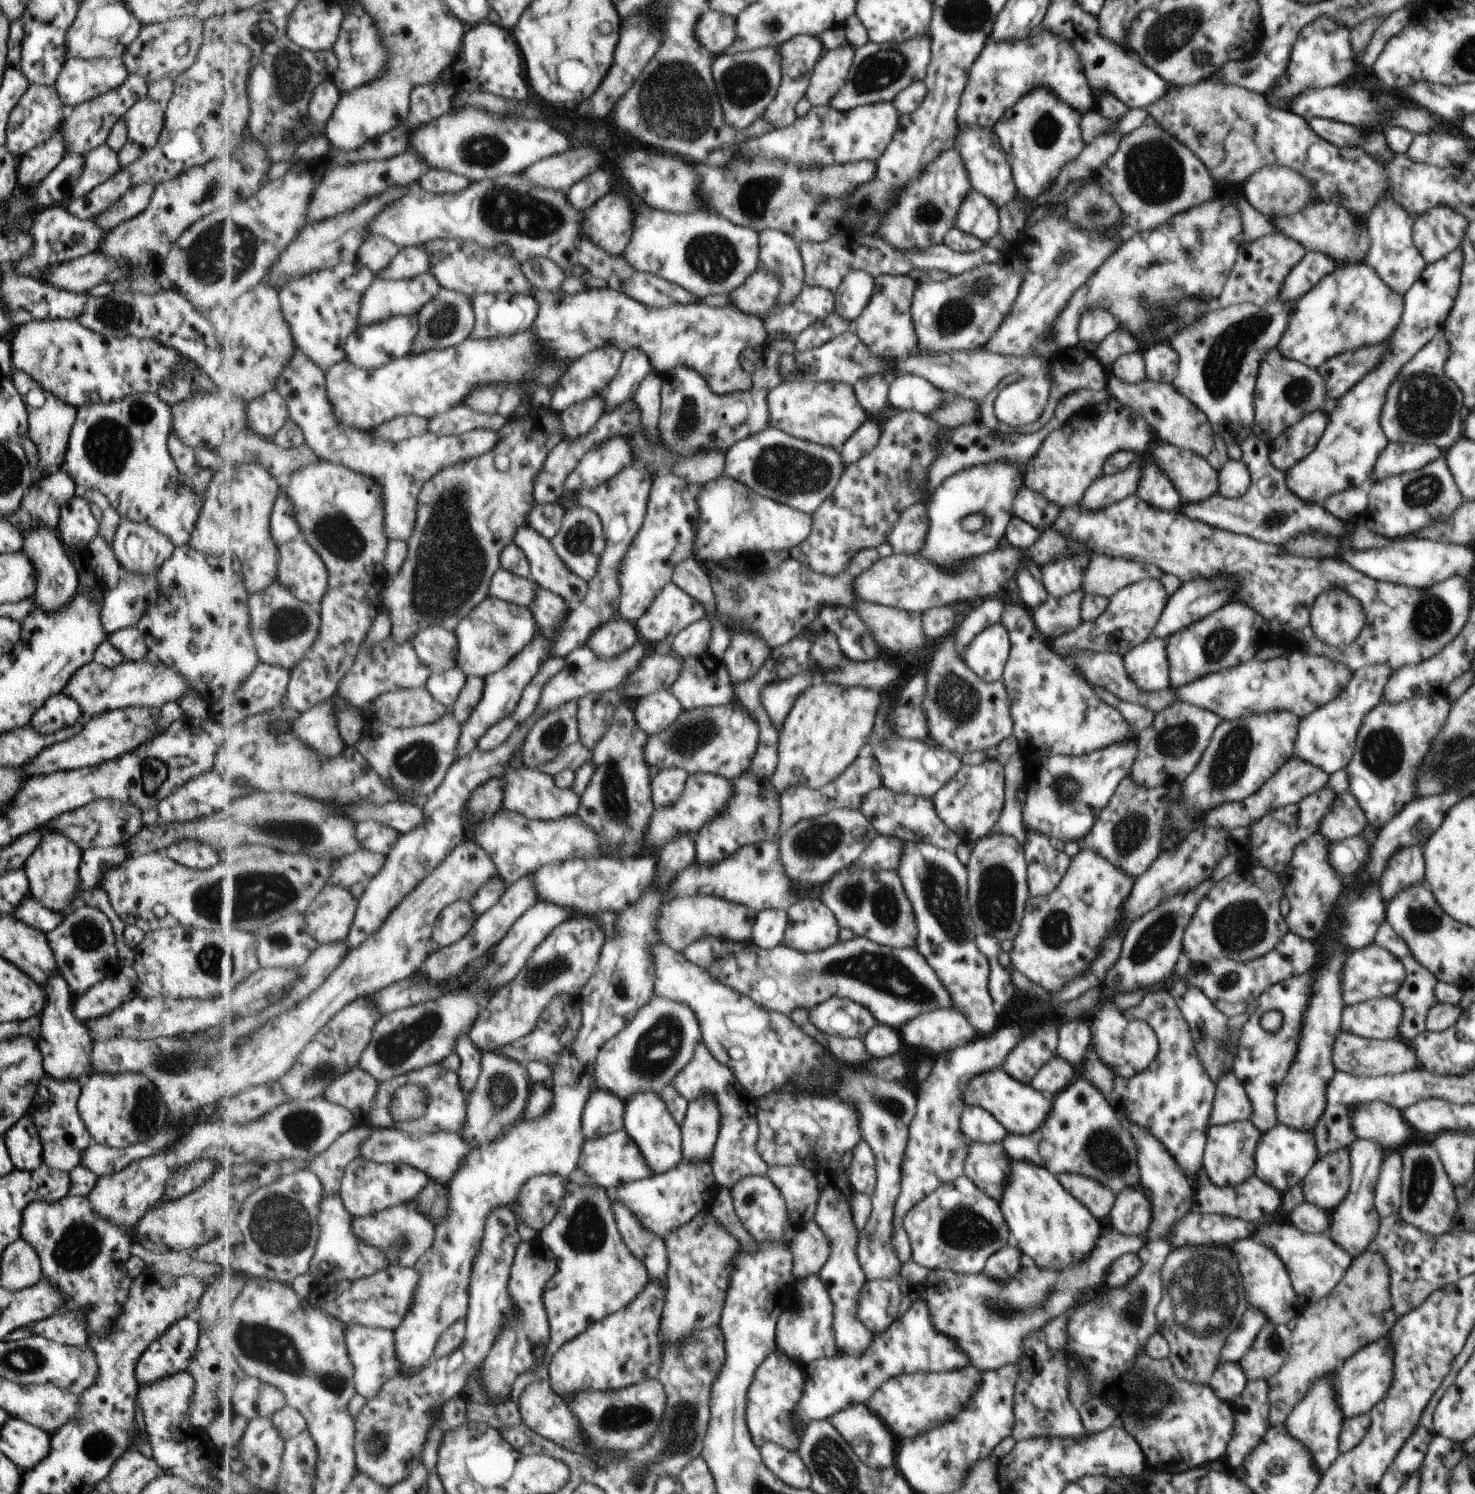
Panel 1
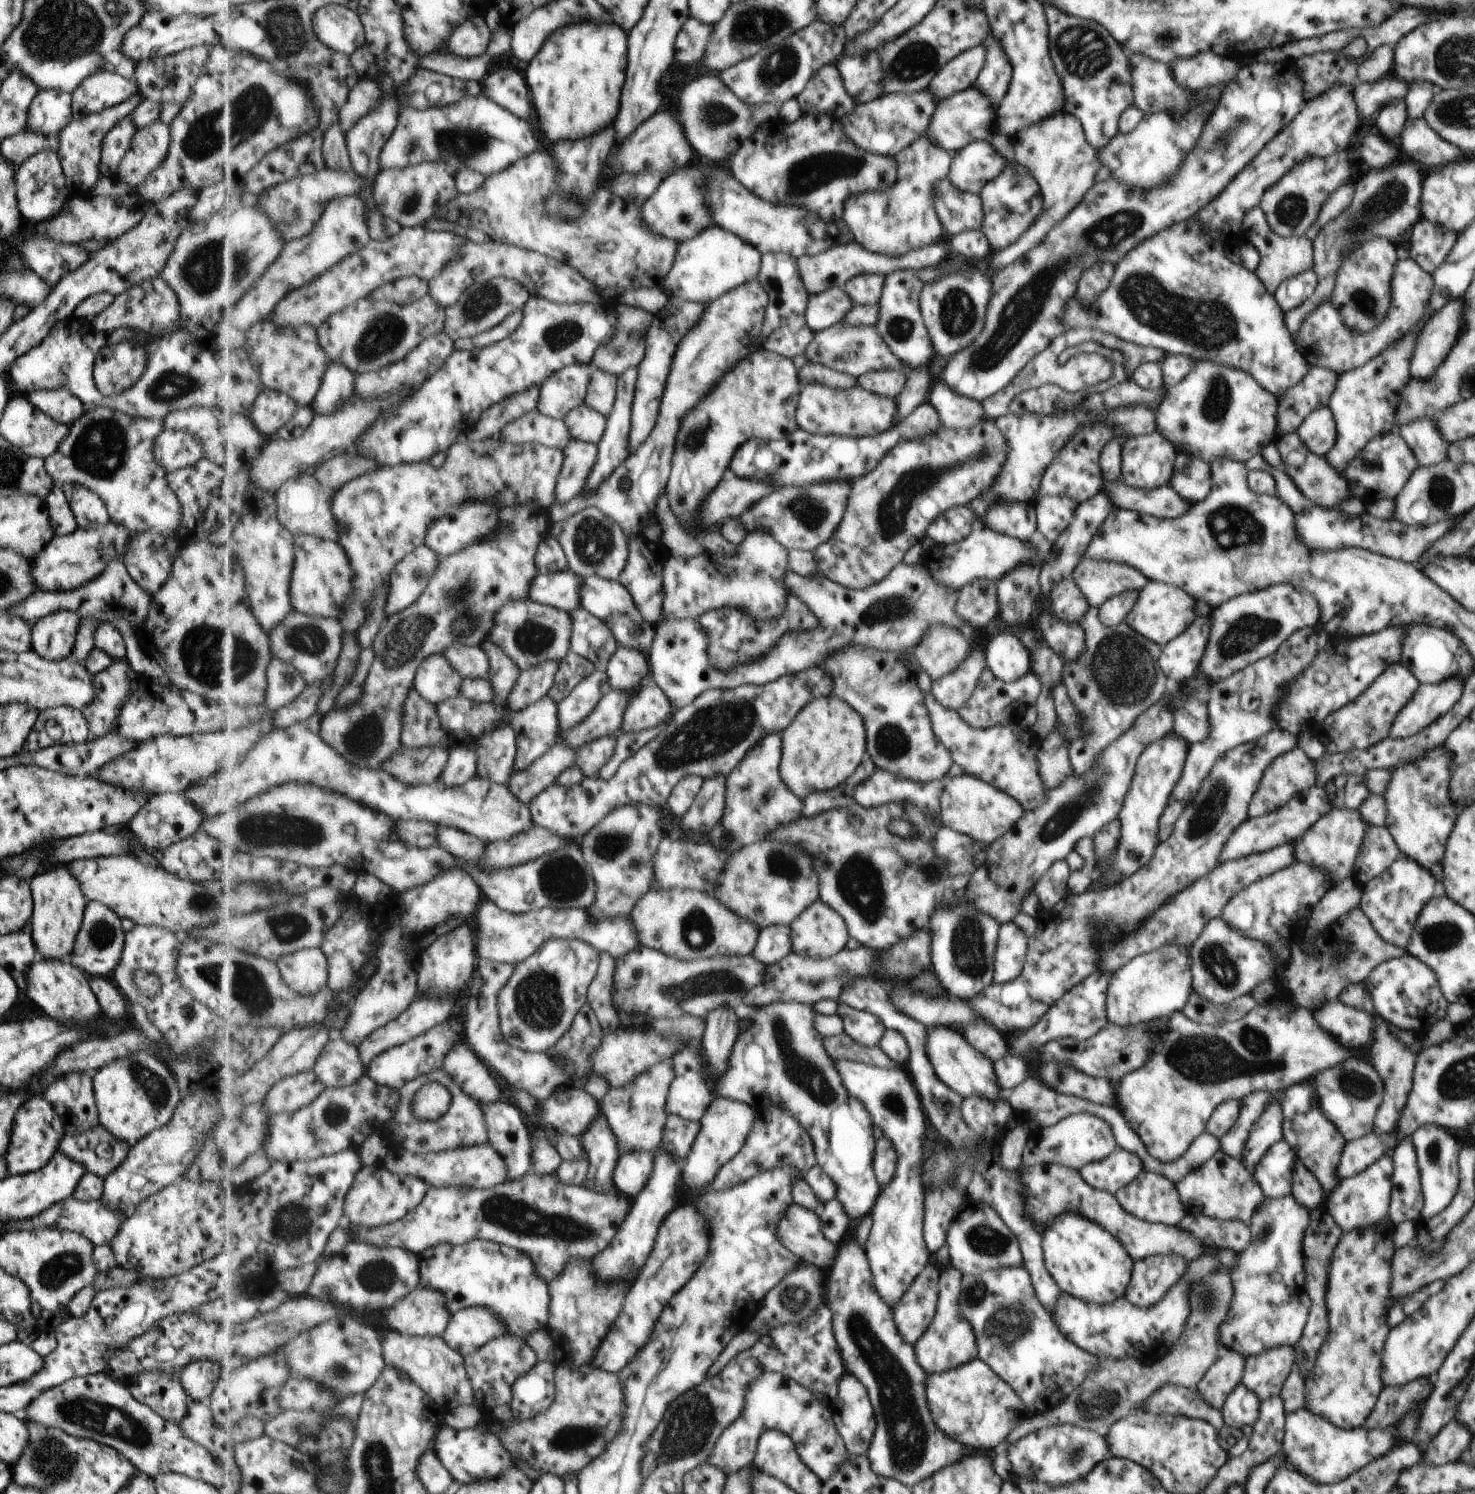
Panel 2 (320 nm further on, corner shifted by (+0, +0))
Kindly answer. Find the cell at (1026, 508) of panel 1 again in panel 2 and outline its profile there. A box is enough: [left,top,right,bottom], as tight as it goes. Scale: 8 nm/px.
[1033,495,1079,543]

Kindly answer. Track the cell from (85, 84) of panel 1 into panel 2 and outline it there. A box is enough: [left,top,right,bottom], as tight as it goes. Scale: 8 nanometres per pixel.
[70,71,137,120]

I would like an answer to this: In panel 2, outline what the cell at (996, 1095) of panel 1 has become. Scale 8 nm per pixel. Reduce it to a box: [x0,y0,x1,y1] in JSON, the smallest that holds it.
[925,1026,1002,1099]

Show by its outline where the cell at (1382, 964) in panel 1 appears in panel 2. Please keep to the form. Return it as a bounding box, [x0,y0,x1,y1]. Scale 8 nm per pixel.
[1362,954,1448,1039]

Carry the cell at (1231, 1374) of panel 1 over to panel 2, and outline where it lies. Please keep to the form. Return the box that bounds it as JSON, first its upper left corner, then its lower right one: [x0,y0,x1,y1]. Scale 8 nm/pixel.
[1220,1383,1260,1432]

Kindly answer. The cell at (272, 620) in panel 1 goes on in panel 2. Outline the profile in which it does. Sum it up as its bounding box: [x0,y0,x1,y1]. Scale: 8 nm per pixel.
[269,610,345,685]

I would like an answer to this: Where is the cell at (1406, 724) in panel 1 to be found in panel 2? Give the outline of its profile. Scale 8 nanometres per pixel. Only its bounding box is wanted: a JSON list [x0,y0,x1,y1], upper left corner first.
[1383,746,1457,885]

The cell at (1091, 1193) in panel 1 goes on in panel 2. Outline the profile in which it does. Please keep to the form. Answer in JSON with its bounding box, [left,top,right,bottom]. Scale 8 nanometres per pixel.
[1078,1148,1142,1195]

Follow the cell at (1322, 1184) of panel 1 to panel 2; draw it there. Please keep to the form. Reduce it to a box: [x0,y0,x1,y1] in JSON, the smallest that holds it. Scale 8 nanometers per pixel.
[1323,1154,1392,1233]

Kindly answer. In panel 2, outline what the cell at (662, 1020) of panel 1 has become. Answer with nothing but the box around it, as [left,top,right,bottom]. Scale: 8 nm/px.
[601,1060,676,1154]

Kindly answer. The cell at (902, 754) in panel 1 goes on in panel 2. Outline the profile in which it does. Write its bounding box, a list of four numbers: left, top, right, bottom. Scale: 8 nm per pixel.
[823,645,953,783]

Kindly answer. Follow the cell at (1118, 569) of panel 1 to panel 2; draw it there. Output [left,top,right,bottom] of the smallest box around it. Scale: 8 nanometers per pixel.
[1071,558,1148,607]

